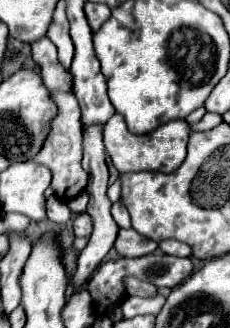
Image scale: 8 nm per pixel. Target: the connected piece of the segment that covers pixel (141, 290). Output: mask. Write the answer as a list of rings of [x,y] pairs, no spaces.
[[[135,276],[125,278],[125,292],[127,296],[153,296],[157,288],[145,280],[137,280]]]

